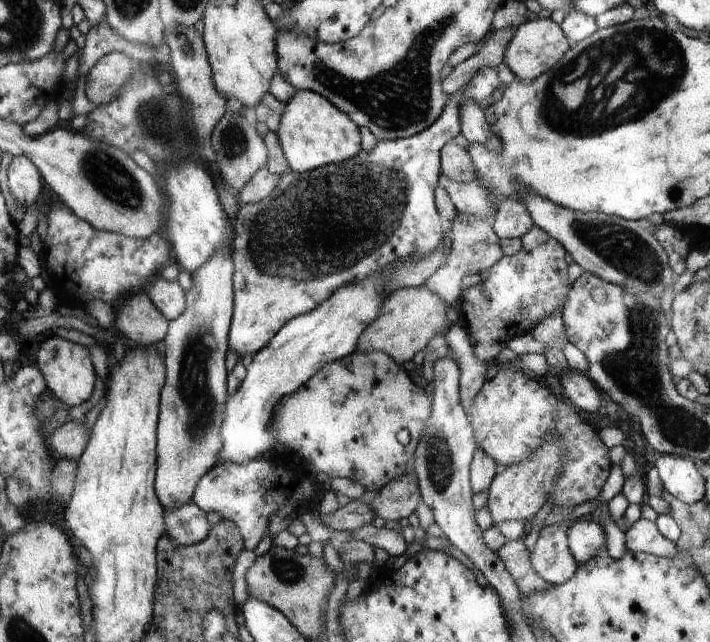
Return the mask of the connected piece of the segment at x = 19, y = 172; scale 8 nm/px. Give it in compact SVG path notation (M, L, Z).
M18 155L13 159L8 179L11 193L25 212L39 203L45 178L39 166L29 156Z

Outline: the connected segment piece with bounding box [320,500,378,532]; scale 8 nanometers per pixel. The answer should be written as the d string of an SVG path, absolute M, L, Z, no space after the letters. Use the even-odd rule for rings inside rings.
M355 500L348 502L331 515L320 514L320 518L320 521L332 530L346 530L349 532L363 524L378 522L370 505L361 504Z

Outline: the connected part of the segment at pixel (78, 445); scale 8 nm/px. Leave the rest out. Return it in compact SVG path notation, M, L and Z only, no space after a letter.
M68 419L64 424L59 425L49 439L49 446L52 454L60 459L73 459L79 461L90 444L91 436L88 436L88 428L83 423Z

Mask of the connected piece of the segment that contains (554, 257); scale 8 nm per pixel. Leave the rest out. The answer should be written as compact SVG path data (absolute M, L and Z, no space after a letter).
M534 225L524 236L521 236L521 249L513 255L504 255L494 266L489 268L490 276L486 281L476 284L460 292L459 305L462 314L459 316L464 319L465 330L476 344L489 342L499 342L506 344L508 338L516 338L524 332L530 332L538 322L554 314L554 308L560 310L564 302L568 304L570 297L570 284L568 284L568 264L566 264L566 254L564 248L541 227Z

